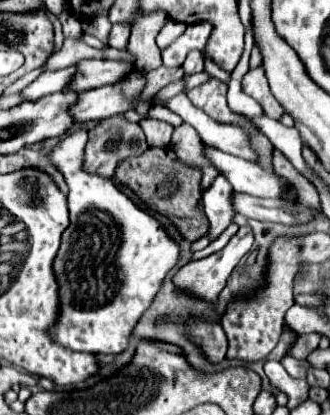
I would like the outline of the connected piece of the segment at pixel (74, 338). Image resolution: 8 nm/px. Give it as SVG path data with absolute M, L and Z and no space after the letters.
M70 134L68 138L64 138L54 150L52 150L52 160L58 166L58 170L64 174L66 184L68 184L68 208L70 208L70 226L64 230L62 234L62 244L60 250L56 254L54 260L54 274L60 286L60 318L58 322L52 326L52 338L56 342L60 342L62 346L70 348L70 350L78 350L78 352L88 352L88 354L120 354L126 346L128 346L128 338L132 336L140 316L148 310L148 306L152 304L154 296L158 294L158 290L162 288L162 282L166 278L166 274L176 266L176 262L180 260L180 246L168 236L166 228L162 222L158 222L152 214L144 212L138 204L134 204L122 190L116 188L116 184L112 182L112 178L102 178L98 174L90 174L84 170L84 136L86 134Z

